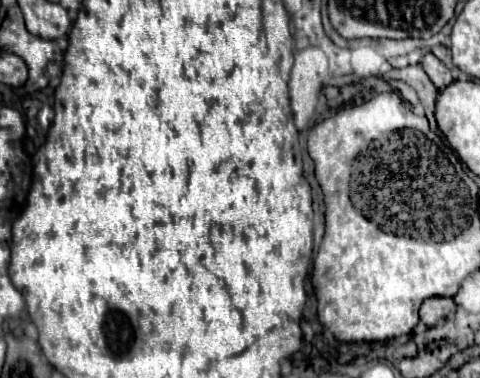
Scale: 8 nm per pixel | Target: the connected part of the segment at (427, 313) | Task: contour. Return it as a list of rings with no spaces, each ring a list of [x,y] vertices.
[[[430,297],[420,305],[420,321],[428,327],[434,327],[452,311],[456,311],[456,305],[450,297]]]

